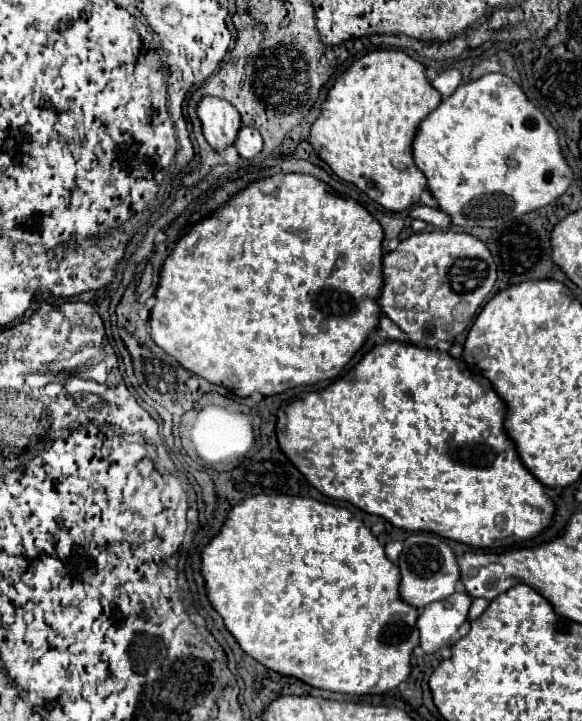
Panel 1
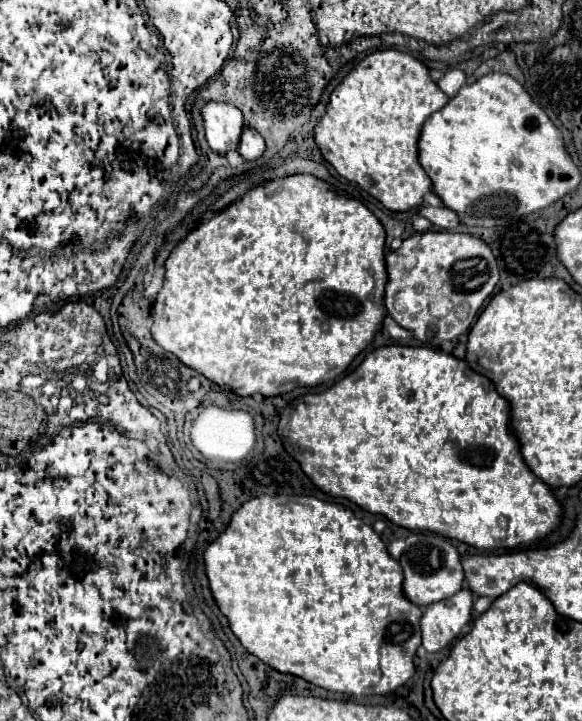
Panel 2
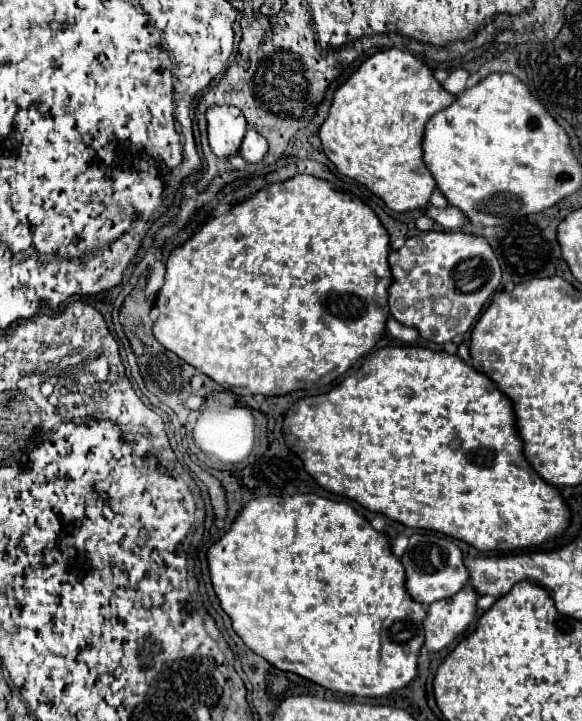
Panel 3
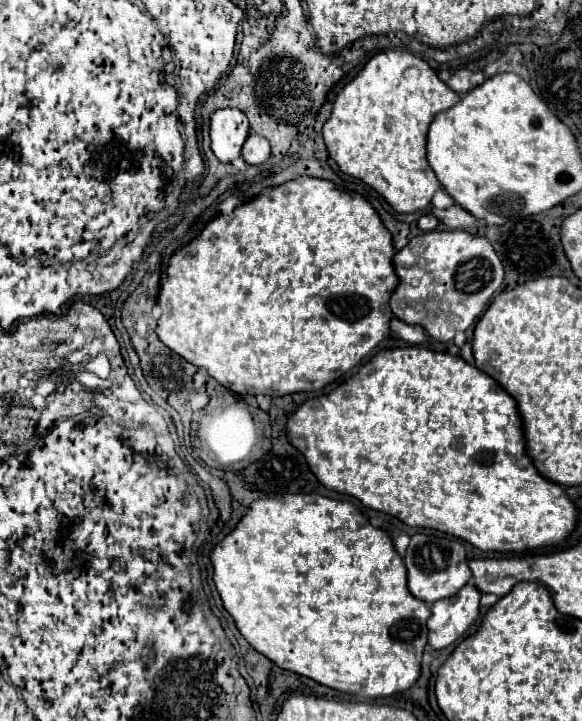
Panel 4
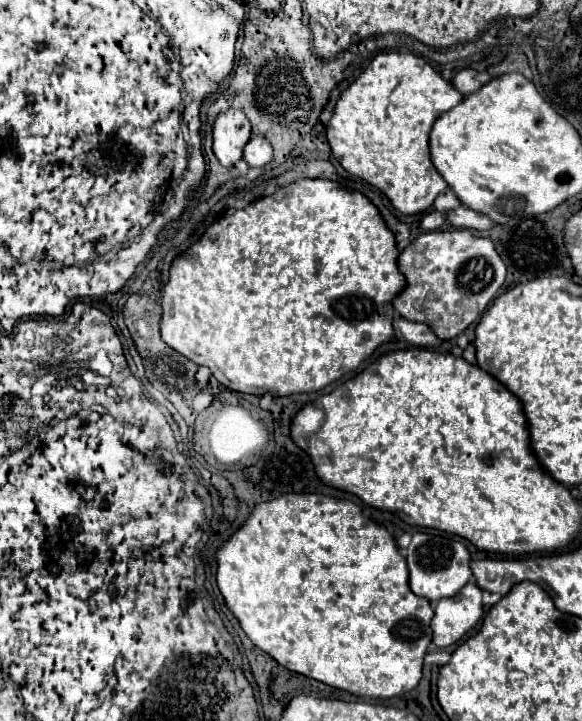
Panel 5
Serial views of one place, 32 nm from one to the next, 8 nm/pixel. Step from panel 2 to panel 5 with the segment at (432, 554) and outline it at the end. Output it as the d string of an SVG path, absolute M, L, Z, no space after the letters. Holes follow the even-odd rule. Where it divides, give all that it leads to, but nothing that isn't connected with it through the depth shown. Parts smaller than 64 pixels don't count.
M426 532L414 534L414 538L408 546L406 560L408 560L408 568L410 568L412 592L416 592L418 596L424 596L432 602L454 596L472 580L468 548L462 542L452 540L452 536L446 536L446 534L426 534Z

